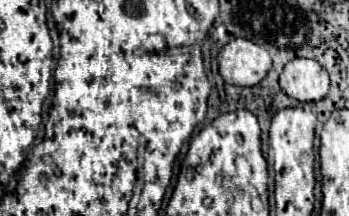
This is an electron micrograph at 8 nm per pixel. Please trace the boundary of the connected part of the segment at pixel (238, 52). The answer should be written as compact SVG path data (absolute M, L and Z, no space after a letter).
M243 37L229 41L219 51L217 61L219 73L225 79L225 83L239 87L257 85L271 69L269 53L261 45L255 45L253 41Z

